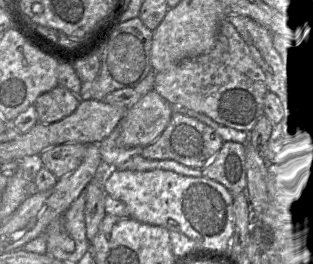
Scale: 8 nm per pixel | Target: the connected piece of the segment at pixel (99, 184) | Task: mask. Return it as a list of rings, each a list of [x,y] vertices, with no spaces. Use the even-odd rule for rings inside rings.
[[[102,160],[93,178],[85,188],[86,203],[84,215],[86,235],[89,242],[97,234],[99,226],[106,215],[105,198],[108,194],[105,189],[105,183],[116,169],[115,165],[110,165]]]

